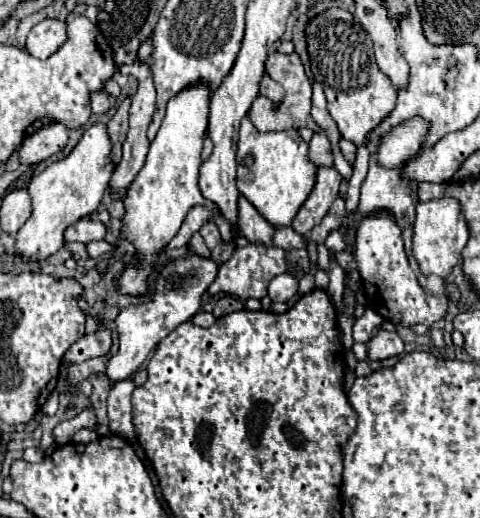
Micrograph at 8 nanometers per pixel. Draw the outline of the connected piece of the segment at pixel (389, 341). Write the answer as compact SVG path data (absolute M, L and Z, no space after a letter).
M378 330L378 334L366 344L370 360L384 360L404 352L404 342L396 332Z

